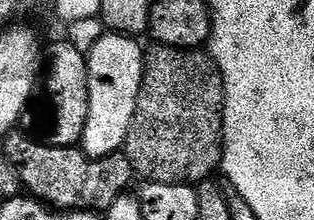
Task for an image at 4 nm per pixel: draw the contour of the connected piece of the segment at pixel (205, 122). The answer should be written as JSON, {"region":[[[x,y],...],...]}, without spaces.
{"region":[[[155,44],[145,52],[143,81],[133,114],[133,122],[127,128],[125,155],[131,163],[131,171],[140,181],[152,184],[189,184],[198,186],[223,162],[223,73],[210,55],[203,50],[170,48]]]}

